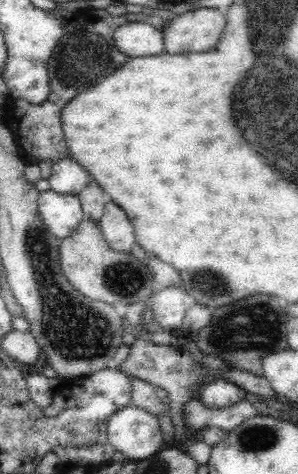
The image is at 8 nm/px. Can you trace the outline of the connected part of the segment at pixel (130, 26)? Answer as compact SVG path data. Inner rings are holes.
M143 21L117 25L112 41L128 58L157 55L164 48L162 31Z

